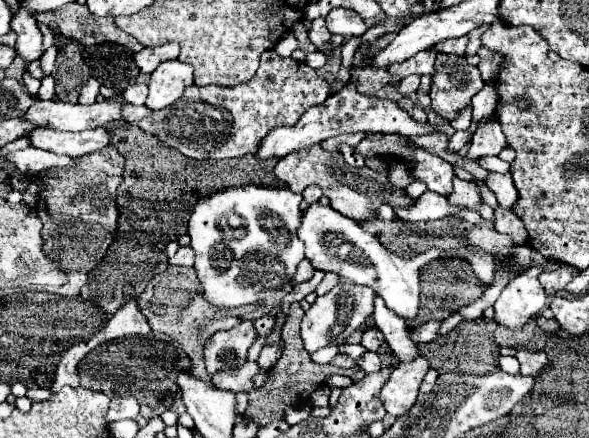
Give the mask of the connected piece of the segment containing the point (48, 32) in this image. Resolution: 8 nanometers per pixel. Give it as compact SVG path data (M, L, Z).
M37 22L37 25L43 34L42 53L44 53L49 47L55 44L56 38L52 33L52 29L47 24Z

